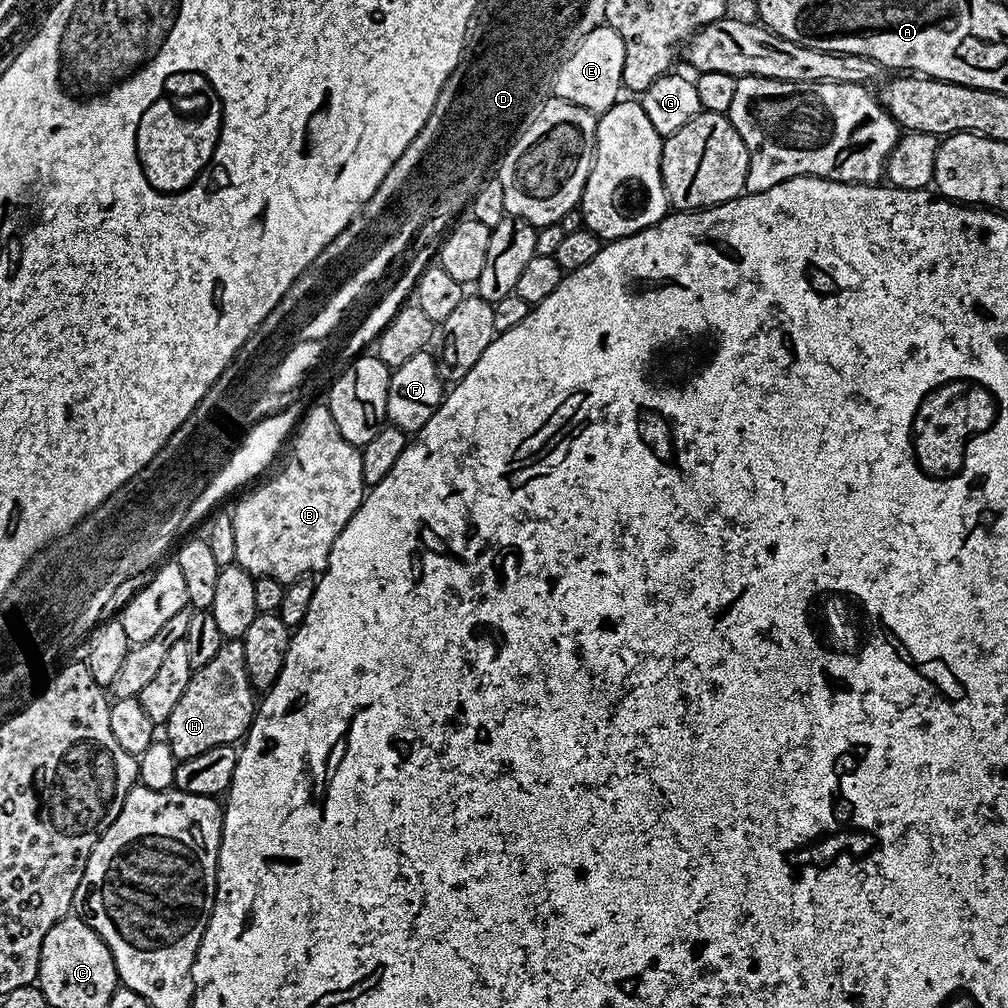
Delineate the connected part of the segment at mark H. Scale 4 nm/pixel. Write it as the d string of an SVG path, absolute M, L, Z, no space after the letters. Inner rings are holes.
M225 639L220 645L218 654L214 654L214 658L206 662L206 666L193 671L190 686L186 686L186 694L182 694L178 706L174 706L174 710L170 713L166 725L166 731L168 731L166 739L170 750L174 750L174 758L179 762L203 754L213 746L226 746L243 741L248 734L248 728L252 725L252 717L255 716L257 707L258 700L246 674L246 650L243 639Z

